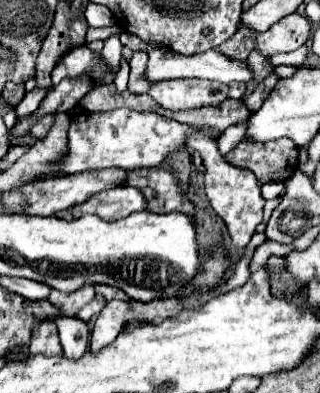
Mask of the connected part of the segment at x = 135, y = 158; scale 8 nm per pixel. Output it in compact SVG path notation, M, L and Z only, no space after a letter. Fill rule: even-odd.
M119 108L113 112L81 112L73 116L69 128L69 156L53 170L63 170L67 174L111 166L127 170L153 170L159 168L171 154L183 152L187 148L187 130L203 132L211 140L219 140L221 136L221 132L215 132L213 128L195 128L155 112L135 112L129 108Z

